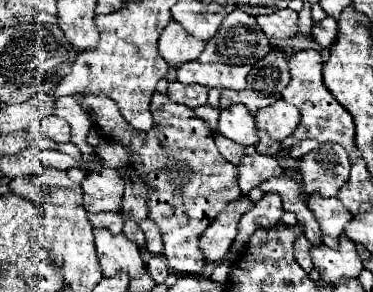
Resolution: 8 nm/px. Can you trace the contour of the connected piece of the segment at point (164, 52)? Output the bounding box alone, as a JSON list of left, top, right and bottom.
[160,21,204,67]

